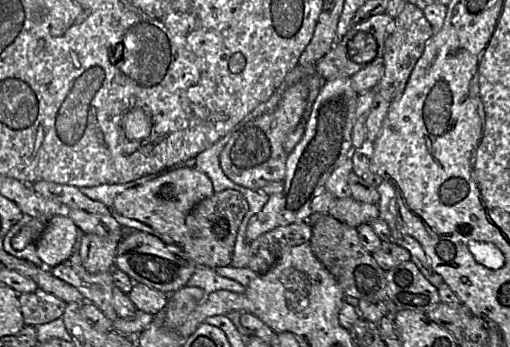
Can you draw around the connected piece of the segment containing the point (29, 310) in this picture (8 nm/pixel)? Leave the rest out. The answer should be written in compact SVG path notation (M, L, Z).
M38 288L32 293L19 294L25 325L38 326L61 318L67 303Z

